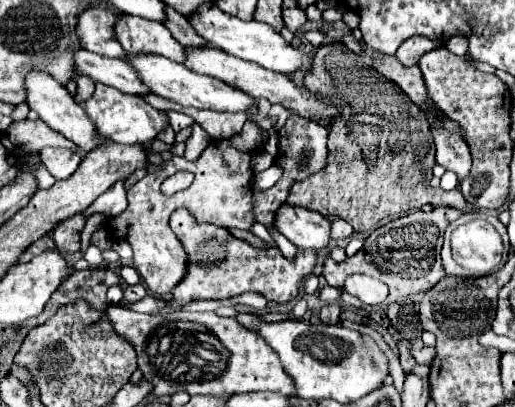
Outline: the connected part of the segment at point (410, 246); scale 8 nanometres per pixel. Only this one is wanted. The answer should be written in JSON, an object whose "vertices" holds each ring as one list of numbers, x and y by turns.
{"vertices":[[435,207,429,213,415,211,387,225,381,225,365,239,363,249,359,249,353,257,347,257,345,263,335,263,329,257,325,261,323,277,327,279,329,285,343,287,343,279,347,279,349,275,355,275,355,273,371,275,389,285,387,303,393,303,403,297,427,293,427,289,433,289,445,277,445,271,441,267,441,257,439,257,441,245,443,245,443,233,445,233,445,227,459,217,461,217,459,209]]}

